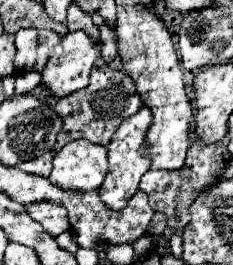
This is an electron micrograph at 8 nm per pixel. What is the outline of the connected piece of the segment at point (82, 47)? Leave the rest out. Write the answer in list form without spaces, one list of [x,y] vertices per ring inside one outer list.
[[[68,32],[64,40],[52,48],[52,54],[48,54],[42,84],[58,98],[86,88],[90,68],[100,56],[100,50],[102,42],[94,42],[86,32]]]

